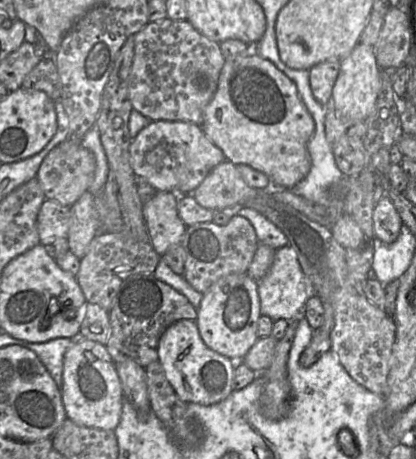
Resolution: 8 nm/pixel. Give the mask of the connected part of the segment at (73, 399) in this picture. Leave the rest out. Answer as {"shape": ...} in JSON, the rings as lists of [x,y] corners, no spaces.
{"shape":[[[80,337],[73,340],[63,362],[61,396],[66,417],[81,426],[114,431],[124,401],[115,363],[105,345]]]}

